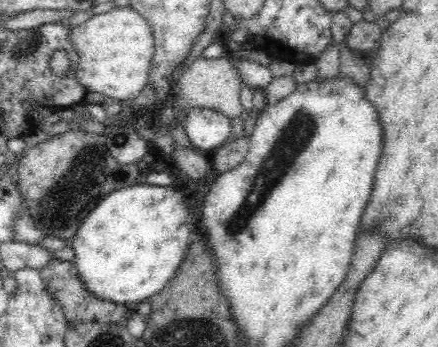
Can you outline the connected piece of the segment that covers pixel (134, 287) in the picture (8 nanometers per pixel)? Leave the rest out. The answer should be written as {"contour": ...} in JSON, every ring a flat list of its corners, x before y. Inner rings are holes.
{"contour":[[147,182,113,190,103,200,99,200,99,204,82,220,72,245,75,250,73,261,78,275,89,292,117,304,129,304,134,309,139,303,149,300,165,288,181,266,195,230,199,229,195,224,195,205,193,197,187,196,181,186,159,186]]}

